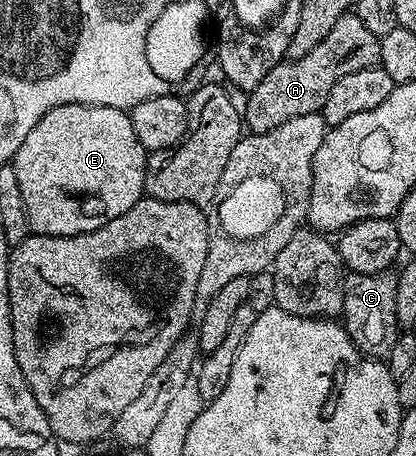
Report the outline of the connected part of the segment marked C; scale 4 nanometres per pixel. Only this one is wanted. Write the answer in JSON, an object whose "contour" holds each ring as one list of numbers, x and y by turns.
{"contour":[[392,271,349,272,343,286,343,310,341,316,347,334,364,356,387,358,395,338,399,334,399,325,395,318,396,275]]}

